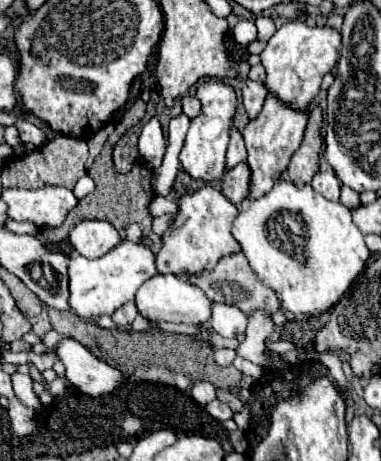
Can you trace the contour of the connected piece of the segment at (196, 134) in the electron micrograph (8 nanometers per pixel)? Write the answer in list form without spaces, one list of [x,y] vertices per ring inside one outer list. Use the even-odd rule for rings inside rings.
[[[206,80],[196,88],[196,98],[202,104],[202,110],[196,118],[190,122],[190,130],[184,140],[184,148],[180,152],[180,164],[186,174],[190,174],[194,180],[202,182],[216,182],[224,176],[224,162],[226,162],[226,148],[230,140],[230,130],[234,126],[236,116],[236,92],[234,86],[218,82],[218,80]]]

